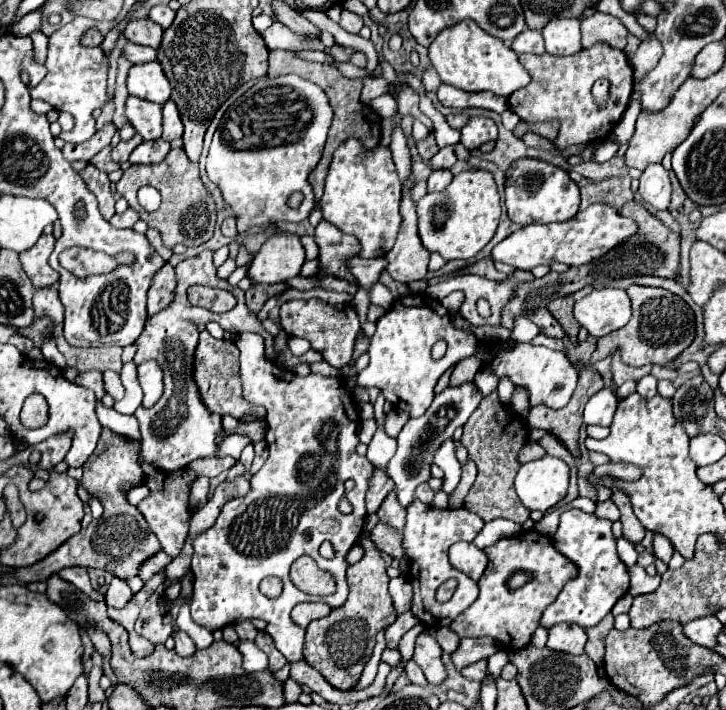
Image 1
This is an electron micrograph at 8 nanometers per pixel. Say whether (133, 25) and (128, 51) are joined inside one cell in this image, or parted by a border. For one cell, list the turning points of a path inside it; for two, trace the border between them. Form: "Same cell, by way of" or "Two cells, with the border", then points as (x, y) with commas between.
Two cells, with the border (127, 42), (132, 42), (136, 45), (153, 47), (157, 50)

